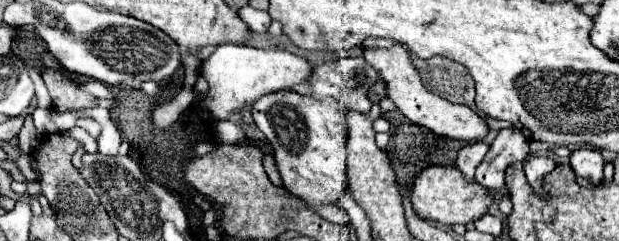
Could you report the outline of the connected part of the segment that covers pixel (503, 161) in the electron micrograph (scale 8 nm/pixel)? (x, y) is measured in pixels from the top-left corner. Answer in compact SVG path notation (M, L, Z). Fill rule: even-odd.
M502 129L494 143L490 145L486 157L476 167L476 181L488 191L500 191L500 211L504 215L510 213L512 203L504 185L504 171L508 165L524 163L530 153L530 141L518 129Z

